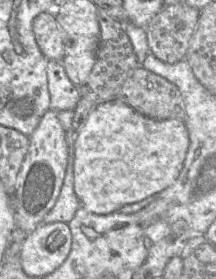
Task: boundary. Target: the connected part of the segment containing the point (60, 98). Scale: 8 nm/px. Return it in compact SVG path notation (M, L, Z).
M47 61L47 81L50 109L57 112L74 111L80 99L80 88L71 82L62 61Z

